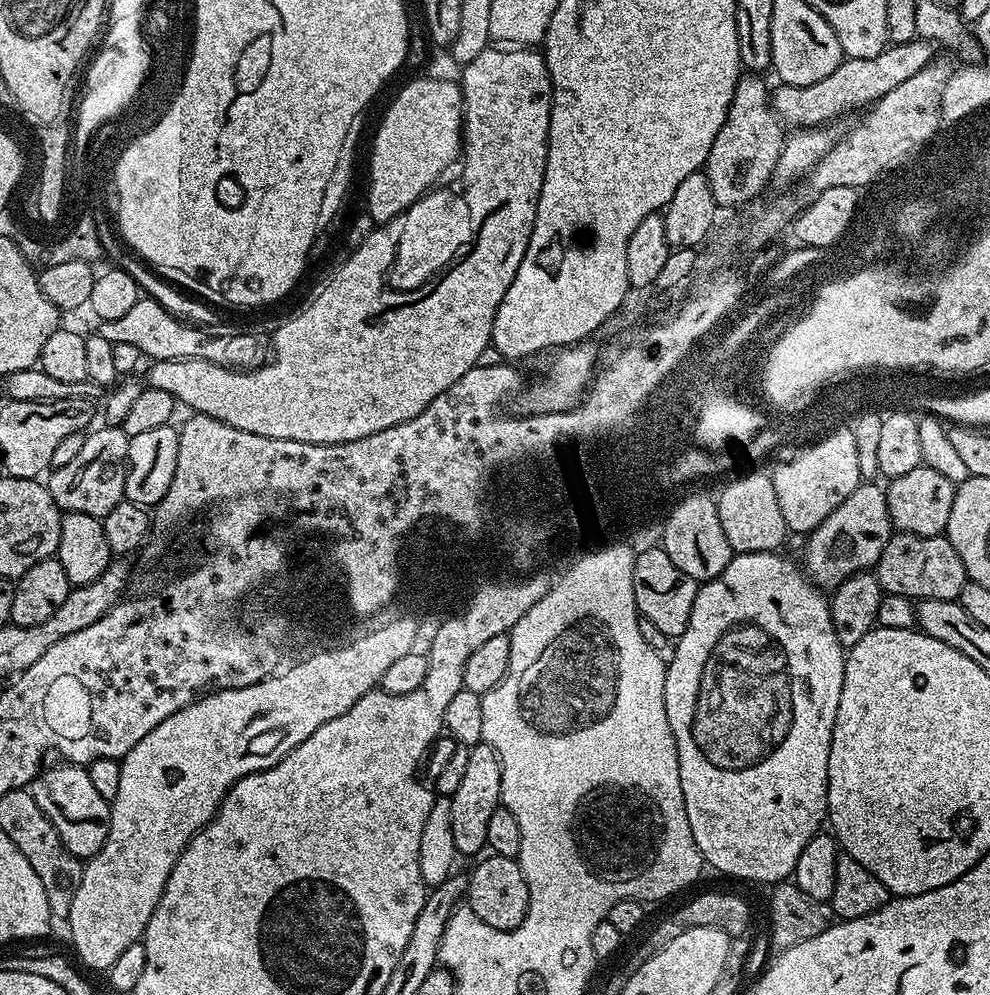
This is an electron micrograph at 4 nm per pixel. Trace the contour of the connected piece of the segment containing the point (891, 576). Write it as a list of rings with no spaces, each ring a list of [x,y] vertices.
[[[896,532],[886,542],[878,558],[874,575],[881,593],[906,596],[913,602],[921,600],[959,600],[962,586],[969,583],[966,566],[949,542],[947,535],[915,536],[909,532]]]

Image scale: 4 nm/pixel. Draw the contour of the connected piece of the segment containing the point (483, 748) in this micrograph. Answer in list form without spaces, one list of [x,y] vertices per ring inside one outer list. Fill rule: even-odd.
[[[483,742],[471,745],[466,758],[466,770],[458,790],[450,797],[450,826],[454,834],[454,846],[461,857],[479,857],[485,851],[488,839],[486,830],[490,827],[490,817],[494,810],[501,807],[502,770],[498,762],[498,754],[489,744]],[[480,852],[480,853],[479,853]]]

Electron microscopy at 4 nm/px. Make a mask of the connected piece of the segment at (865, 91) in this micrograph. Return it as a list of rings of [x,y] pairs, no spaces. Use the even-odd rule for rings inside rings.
[[[917,38],[908,44],[892,44],[882,54],[874,54],[874,58],[845,58],[840,61],[834,74],[822,78],[822,82],[814,82],[814,86],[780,84],[777,92],[775,89],[771,93],[772,109],[780,117],[780,123],[792,130],[831,125],[831,120],[838,119],[843,112],[860,108],[863,104],[872,106],[890,90],[909,81],[914,74],[933,62],[932,51],[934,48],[929,41]]]

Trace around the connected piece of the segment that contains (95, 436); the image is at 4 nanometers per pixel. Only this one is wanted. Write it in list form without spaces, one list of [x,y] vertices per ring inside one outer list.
[[[100,426],[97,432],[89,431],[82,442],[82,450],[66,466],[52,468],[47,473],[46,483],[50,490],[50,498],[59,506],[61,513],[77,512],[78,514],[90,514],[103,518],[118,506],[118,502],[124,499],[124,479],[128,473],[128,441],[130,437],[120,426]]]

